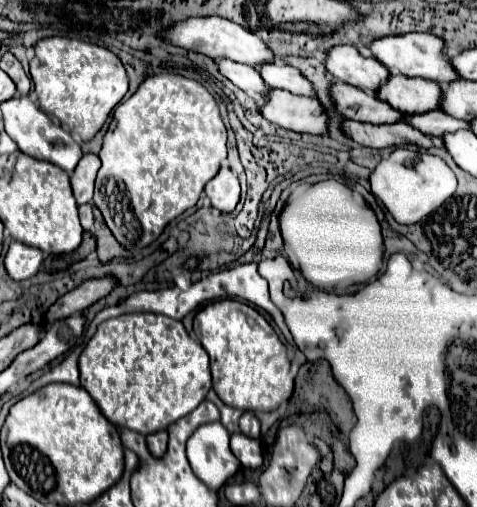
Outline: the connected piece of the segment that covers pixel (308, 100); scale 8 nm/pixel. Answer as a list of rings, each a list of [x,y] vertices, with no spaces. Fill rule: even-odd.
[[[269,89],[259,113],[283,129],[313,135],[327,133],[327,117],[319,101],[313,97],[295,95],[285,89]]]

